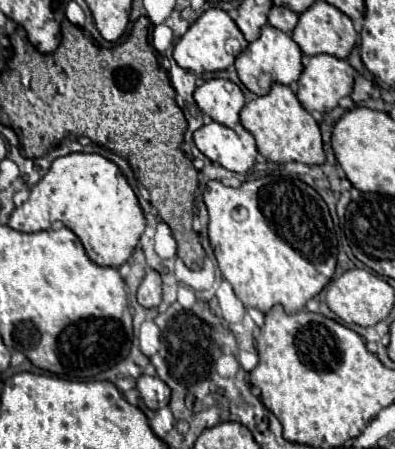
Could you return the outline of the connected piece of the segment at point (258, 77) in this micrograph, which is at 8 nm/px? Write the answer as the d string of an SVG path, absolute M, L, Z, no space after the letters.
M266 24L262 28L260 38L250 42L248 48L236 58L236 70L238 70L238 76L240 76L242 84L258 96L268 94L268 90L274 82L280 82L280 84L286 84L286 86L290 86L292 82L298 82L298 78L302 74L302 68L304 66L302 66L300 46L292 40L290 34L278 30L270 24Z

